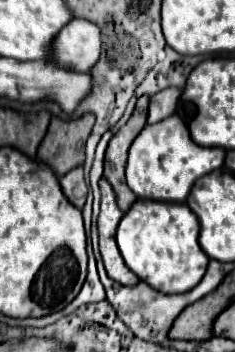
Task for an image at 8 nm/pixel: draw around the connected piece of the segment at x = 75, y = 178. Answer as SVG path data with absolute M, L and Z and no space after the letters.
M80 165L78 169L72 169L70 173L62 175L60 185L62 185L66 197L70 199L70 203L76 205L78 209L82 209L86 203L86 193L88 193L88 187L84 181L84 167Z

